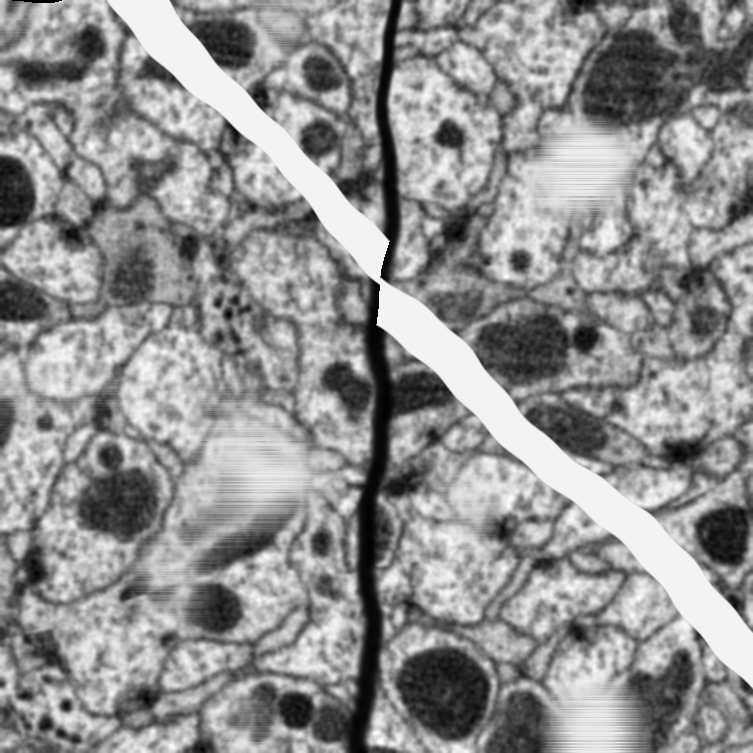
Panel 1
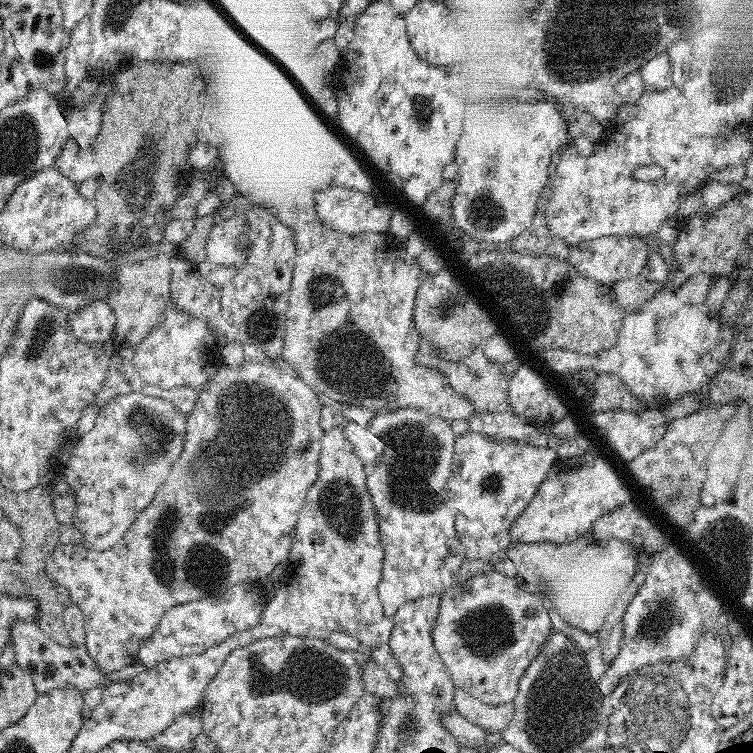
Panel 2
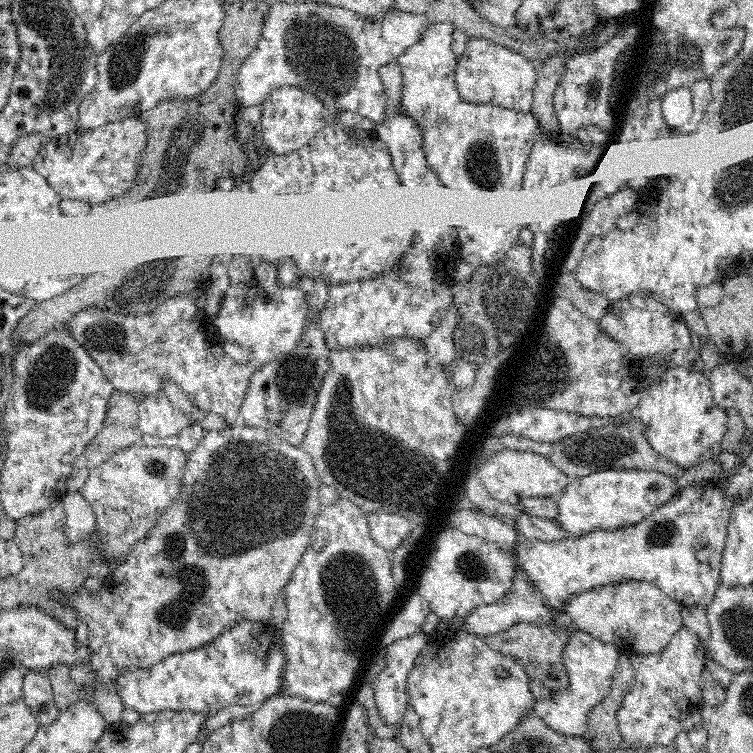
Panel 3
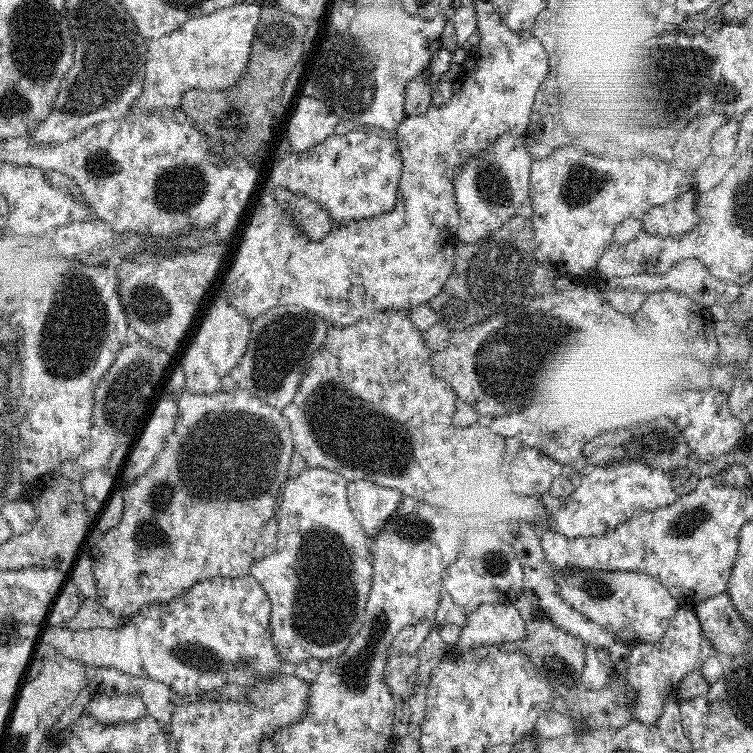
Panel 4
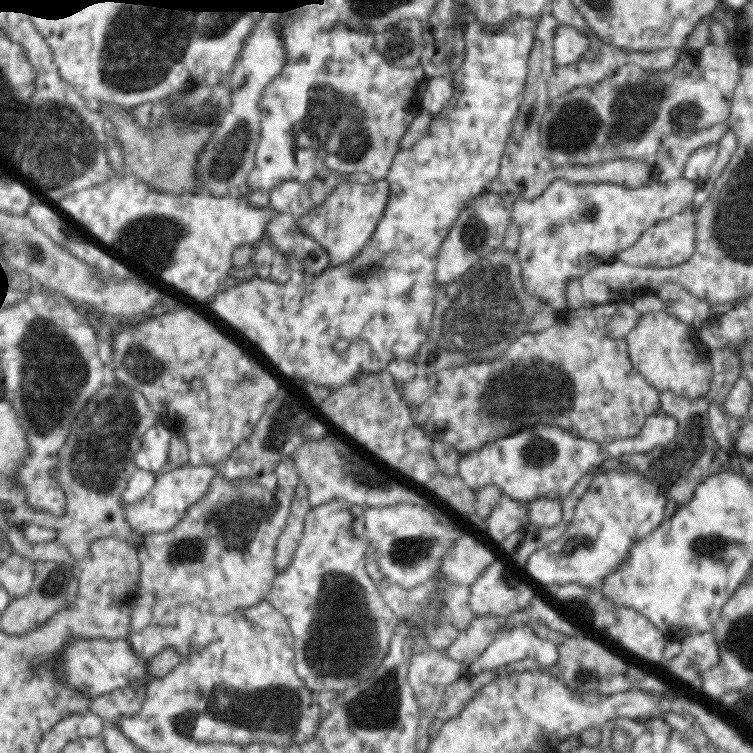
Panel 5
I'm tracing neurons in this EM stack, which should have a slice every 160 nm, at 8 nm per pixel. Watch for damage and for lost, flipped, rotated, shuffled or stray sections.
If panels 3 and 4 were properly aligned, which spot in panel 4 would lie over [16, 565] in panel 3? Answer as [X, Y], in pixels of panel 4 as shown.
[23, 536]

